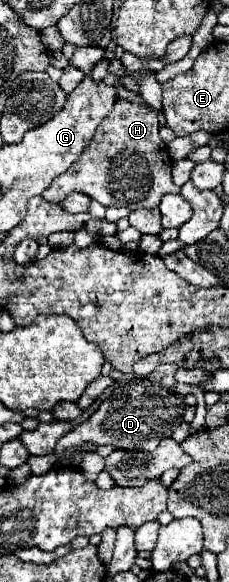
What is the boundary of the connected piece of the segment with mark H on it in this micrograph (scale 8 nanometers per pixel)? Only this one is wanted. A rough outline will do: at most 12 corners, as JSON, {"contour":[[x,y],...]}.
{"contour":[[118,99],[42,197],[158,207],[172,159],[152,107]]}

